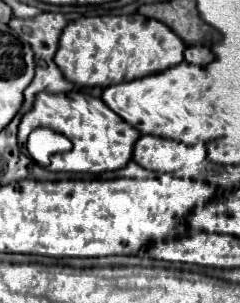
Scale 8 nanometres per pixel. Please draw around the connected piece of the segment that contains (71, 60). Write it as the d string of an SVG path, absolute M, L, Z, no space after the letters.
M95 16L79 18L63 28L55 64L63 76L79 86L101 86L137 80L155 72L163 72L183 62L185 44L163 22L131 16Z

